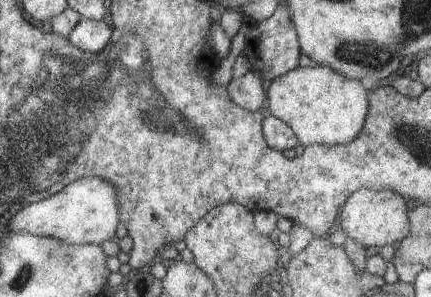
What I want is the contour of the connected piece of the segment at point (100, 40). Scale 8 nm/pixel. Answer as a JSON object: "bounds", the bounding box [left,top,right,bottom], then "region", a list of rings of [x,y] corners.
{"bounds":[70,18,111,54],"region":[[[83,18],[70,33],[70,42],[84,52],[98,54],[107,46],[111,37],[110,23],[105,20]]]}

